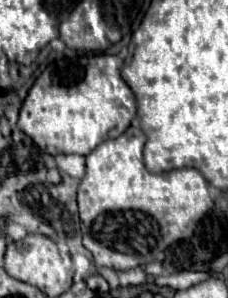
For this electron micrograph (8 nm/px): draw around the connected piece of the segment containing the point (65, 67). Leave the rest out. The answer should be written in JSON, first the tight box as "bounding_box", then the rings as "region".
{"bounding_box":[19,51,135,155],"region":[[[65,51],[65,57],[51,61],[29,89],[21,111],[19,129],[49,155],[87,155],[101,141],[115,139],[135,117],[135,95],[121,79],[123,61],[119,55]]]}

